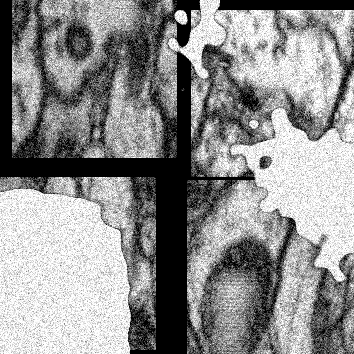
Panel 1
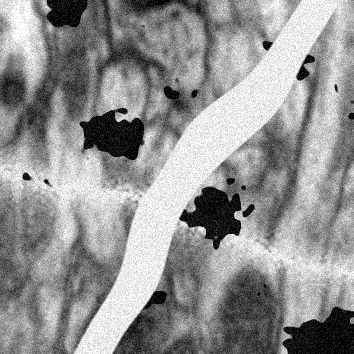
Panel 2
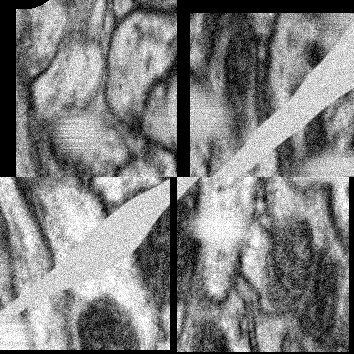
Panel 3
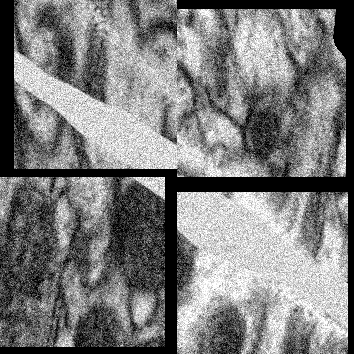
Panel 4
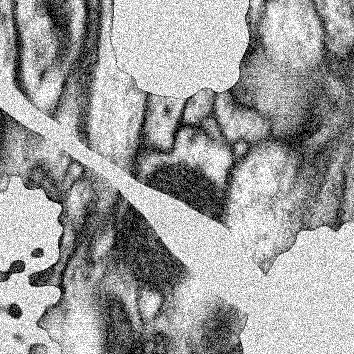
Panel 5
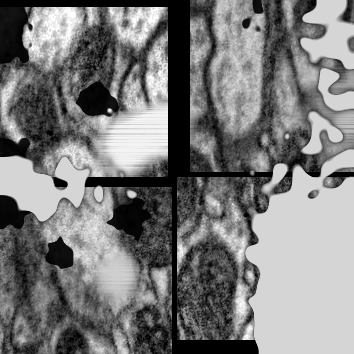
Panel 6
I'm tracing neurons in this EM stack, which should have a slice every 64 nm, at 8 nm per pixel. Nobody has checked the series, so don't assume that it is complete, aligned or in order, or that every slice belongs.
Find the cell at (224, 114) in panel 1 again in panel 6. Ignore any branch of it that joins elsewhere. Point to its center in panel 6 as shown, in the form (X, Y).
(132, 103)

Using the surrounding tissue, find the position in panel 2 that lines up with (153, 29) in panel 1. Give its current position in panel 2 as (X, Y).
(90, 75)

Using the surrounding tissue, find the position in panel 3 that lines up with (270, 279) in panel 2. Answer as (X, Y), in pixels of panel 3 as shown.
(83, 302)

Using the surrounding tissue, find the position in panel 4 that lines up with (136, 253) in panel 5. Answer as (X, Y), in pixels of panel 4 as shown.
(133, 255)

